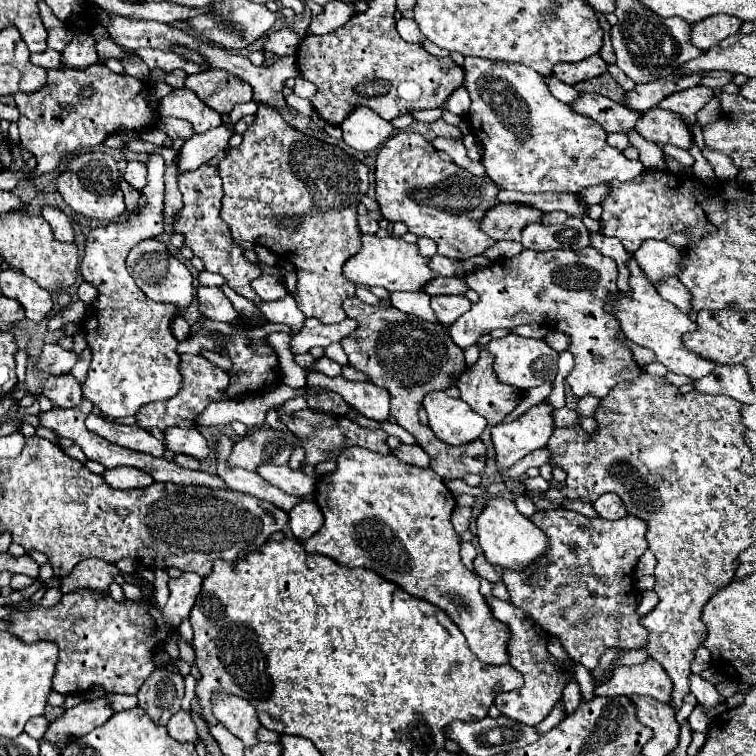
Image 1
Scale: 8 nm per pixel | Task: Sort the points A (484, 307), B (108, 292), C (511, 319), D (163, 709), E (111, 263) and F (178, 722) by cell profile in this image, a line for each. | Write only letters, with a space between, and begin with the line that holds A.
A C
B E
D
F

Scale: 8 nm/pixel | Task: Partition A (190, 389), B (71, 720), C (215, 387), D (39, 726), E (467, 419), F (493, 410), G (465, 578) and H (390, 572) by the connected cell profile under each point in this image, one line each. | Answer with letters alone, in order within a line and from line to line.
A C
B
D
E
F
G H

